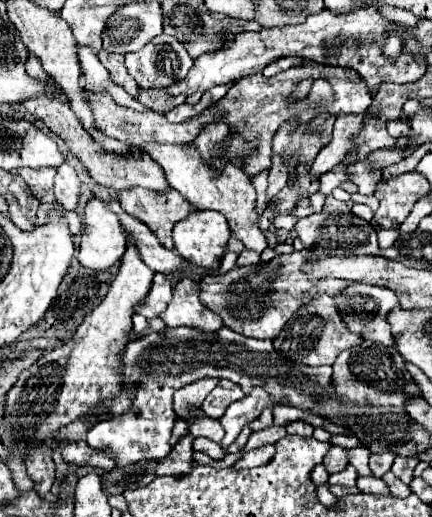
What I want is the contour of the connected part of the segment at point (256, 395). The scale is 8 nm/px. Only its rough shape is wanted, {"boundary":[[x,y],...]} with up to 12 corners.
{"boundary":[[254,386],[242,400],[230,404],[220,422],[228,448],[244,424],[276,402],[262,386]]}

